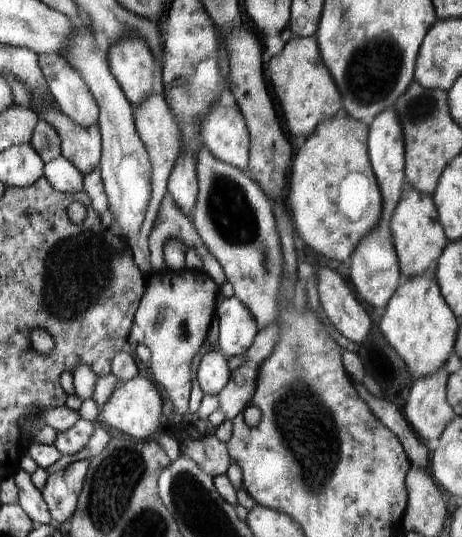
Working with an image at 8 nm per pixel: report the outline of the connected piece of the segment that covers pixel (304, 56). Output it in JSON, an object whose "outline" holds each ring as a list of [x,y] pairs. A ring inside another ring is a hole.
{"outline":[[[316,36],[290,37],[282,53],[270,59],[270,81],[276,93],[286,123],[294,135],[308,135],[324,119],[336,115],[343,107],[340,92],[320,57]]]}

